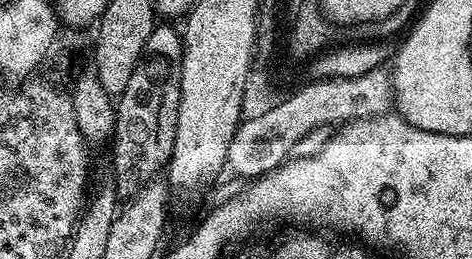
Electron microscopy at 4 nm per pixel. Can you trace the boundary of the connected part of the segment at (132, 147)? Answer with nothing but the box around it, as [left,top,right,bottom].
[111,24,184,192]

